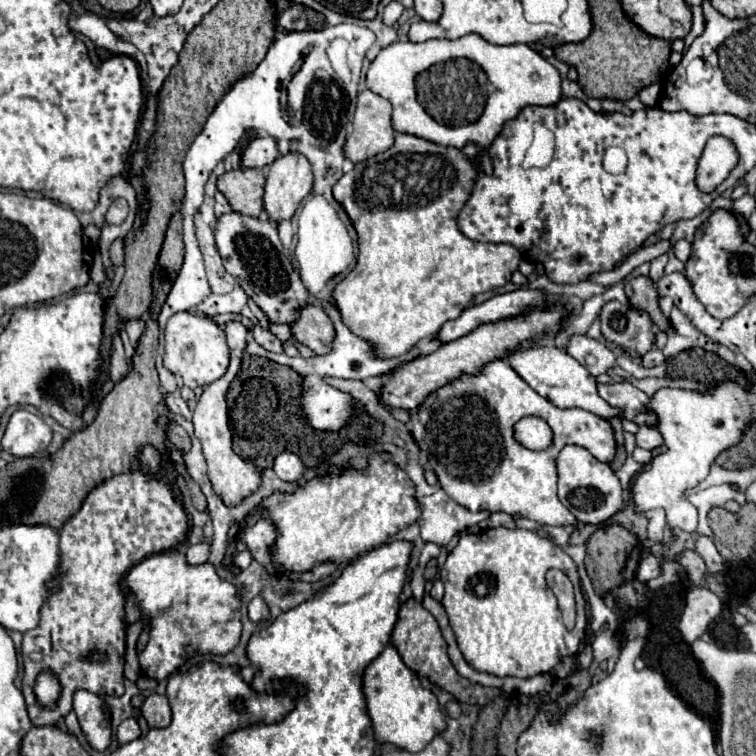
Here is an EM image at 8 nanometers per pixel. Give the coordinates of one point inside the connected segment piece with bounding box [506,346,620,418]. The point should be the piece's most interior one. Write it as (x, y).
(555, 375)

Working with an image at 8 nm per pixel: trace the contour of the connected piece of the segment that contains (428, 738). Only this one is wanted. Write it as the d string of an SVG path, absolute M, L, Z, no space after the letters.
M386 646L384 652L370 662L362 678L362 692L366 696L366 712L372 720L376 742L380 744L394 744L408 752L420 752L446 728L438 698L422 688L418 676L402 662L394 646Z

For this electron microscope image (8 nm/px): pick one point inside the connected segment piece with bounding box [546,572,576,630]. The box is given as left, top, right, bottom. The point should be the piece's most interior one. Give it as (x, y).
(560, 584)

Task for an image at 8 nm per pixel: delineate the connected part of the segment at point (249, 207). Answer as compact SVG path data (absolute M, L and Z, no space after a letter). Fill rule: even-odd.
M254 168L226 172L218 178L218 190L226 196L234 212L256 218L262 212L264 174Z

